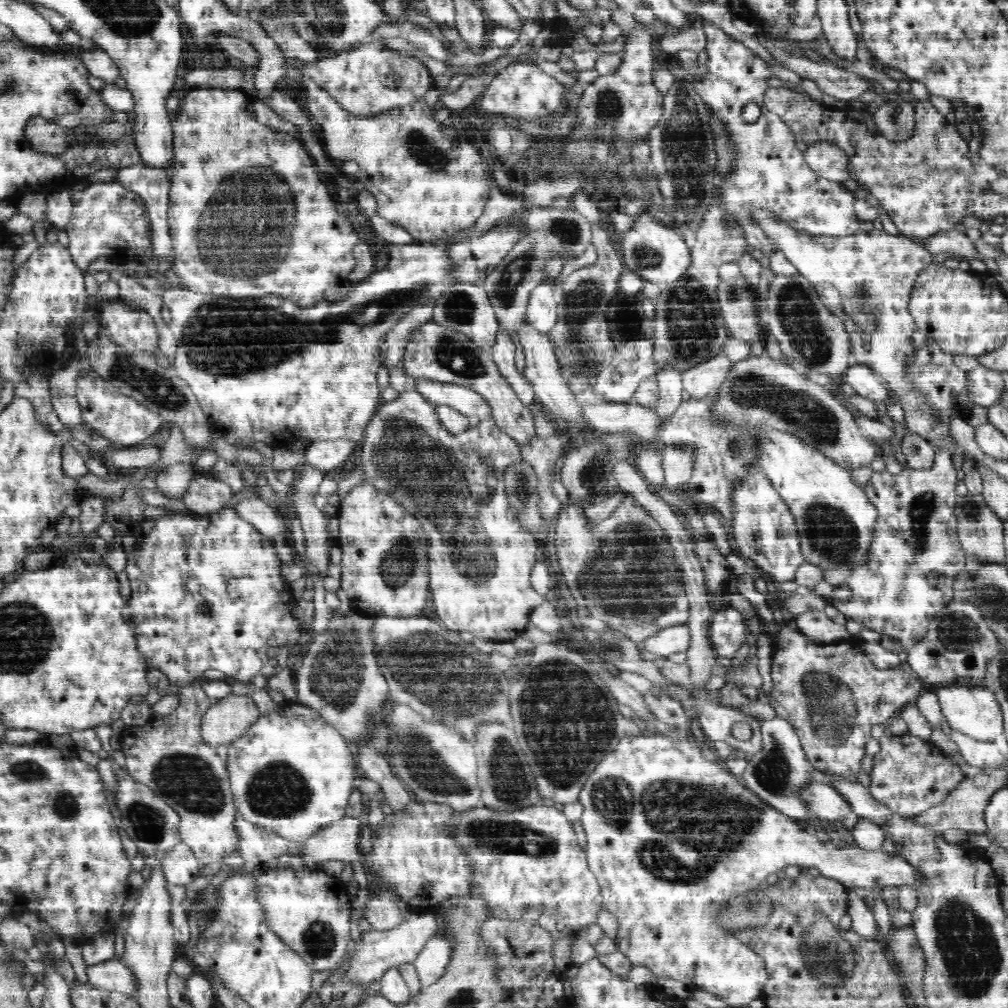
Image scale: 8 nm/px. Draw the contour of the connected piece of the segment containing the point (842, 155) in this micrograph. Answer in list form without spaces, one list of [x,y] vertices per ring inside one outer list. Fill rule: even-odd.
[[[817,141],[808,145],[803,152],[804,160],[809,167],[822,178],[832,182],[844,183],[850,178],[846,152],[830,141]]]

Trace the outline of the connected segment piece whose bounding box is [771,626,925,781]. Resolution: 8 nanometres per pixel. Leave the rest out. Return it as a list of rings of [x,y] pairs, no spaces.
[[[781,626],[778,630],[780,632],[775,633],[772,639],[773,699],[788,711],[806,759],[816,770],[826,776],[857,781],[859,774],[864,772],[861,761],[867,755],[865,748],[871,738],[872,726],[889,724],[906,704],[917,700],[925,686],[912,674],[913,670],[907,663],[890,669],[878,669],[860,648],[852,644],[816,644],[816,641],[790,627]]]

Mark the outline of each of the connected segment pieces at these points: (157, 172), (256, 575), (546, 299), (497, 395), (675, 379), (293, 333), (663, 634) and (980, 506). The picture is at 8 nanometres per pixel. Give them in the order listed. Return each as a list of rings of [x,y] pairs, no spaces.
[[[142,163],[132,164],[124,168],[118,168],[117,180],[122,183],[128,190],[133,190],[144,202],[146,202],[147,214],[150,217],[151,241],[153,242],[154,254],[157,260],[174,259],[174,251],[171,243],[170,227],[168,211],[170,206],[169,192],[171,189],[170,174],[172,174],[172,166],[170,168],[152,168]]]
[[[222,508],[220,512],[214,511],[204,514],[204,516],[196,516],[196,518],[186,516],[186,514],[157,517],[149,535],[137,542],[134,551],[127,555],[125,571],[131,586],[129,610],[133,611],[133,621],[137,623],[137,649],[145,655],[149,668],[160,669],[168,677],[169,683],[174,684],[176,688],[190,686],[190,682],[204,679],[202,674],[206,670],[218,670],[218,672],[223,672],[227,678],[242,682],[248,682],[253,677],[257,679],[260,670],[268,660],[266,656],[268,648],[274,648],[274,646],[278,648],[278,646],[284,646],[286,642],[294,644],[304,631],[302,630],[302,624],[295,617],[292,618],[292,614],[290,614],[296,603],[290,604],[292,602],[292,596],[290,596],[292,592],[289,584],[284,582],[282,576],[280,576],[280,560],[278,560],[272,544],[268,542],[268,537],[262,534],[261,531],[256,530],[253,524],[246,522],[246,519],[242,518],[233,508],[230,508],[230,510]]]
[[[546,280],[532,292],[528,299],[526,322],[537,332],[549,335],[557,324],[558,301],[554,282]]]
[[[432,320],[412,330],[403,356],[403,369],[408,378],[435,380],[474,390],[483,397],[492,410],[496,426],[518,444],[526,444],[535,436],[535,424],[531,411],[518,399],[515,390],[488,354],[488,350],[476,347],[465,335],[435,324]]]
[[[664,368],[656,373],[659,388],[658,405],[654,408],[660,421],[668,420],[682,404],[682,372],[674,368]]]
[[[412,242],[403,245],[391,245],[389,254],[384,267],[381,270],[374,271],[366,278],[358,282],[348,294],[346,300],[342,302],[318,302],[310,308],[300,308],[292,304],[286,298],[278,296],[266,296],[266,298],[224,298],[214,294],[203,294],[190,291],[188,288],[176,288],[172,286],[168,292],[164,292],[164,308],[168,327],[172,330],[176,343],[178,343],[175,353],[172,369],[176,374],[188,384],[191,388],[202,413],[207,418],[208,424],[212,430],[217,431],[223,436],[234,436],[235,444],[240,447],[240,442],[246,444],[248,440],[264,442],[273,449],[289,448],[297,440],[307,439],[331,440],[334,438],[350,438],[358,442],[365,433],[366,425],[376,413],[378,400],[380,400],[380,389],[376,382],[376,374],[381,366],[381,350],[388,332],[406,315],[410,315],[417,307],[428,303],[429,301],[438,301],[447,289],[454,287],[457,283],[455,272],[453,272],[453,262],[447,250],[446,244]]]
[[[674,624],[644,640],[644,648],[657,656],[668,657],[675,652],[686,652],[690,646],[690,627]]]
[[[968,492],[966,496],[959,496],[956,500],[955,515],[957,516],[957,533],[962,549],[973,565],[982,563],[1005,564],[1005,536],[1003,522],[988,506],[982,494]]]

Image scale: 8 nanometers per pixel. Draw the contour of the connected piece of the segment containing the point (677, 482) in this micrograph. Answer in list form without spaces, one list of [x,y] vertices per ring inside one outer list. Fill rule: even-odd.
[[[664,445],[661,448],[661,461],[668,489],[673,490],[689,482],[694,468],[692,449]]]

